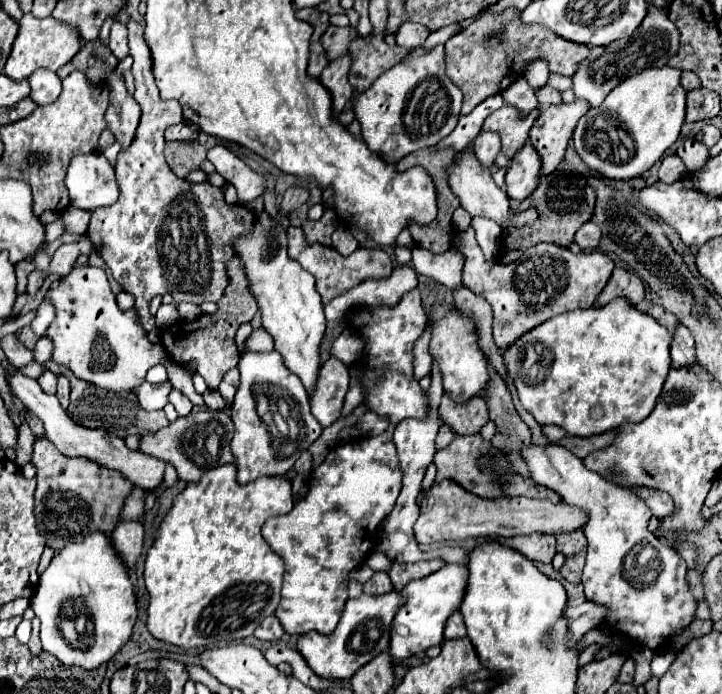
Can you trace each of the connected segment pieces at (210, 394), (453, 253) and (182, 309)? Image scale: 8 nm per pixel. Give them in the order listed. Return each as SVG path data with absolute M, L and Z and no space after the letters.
M208 389L204 395L204 401L206 401L206 405L208 405L208 409L214 409L214 411L218 411L218 409L224 409L226 407L226 401L220 397L220 393L218 391L212 391L212 389Z
M414 247L412 249L412 267L426 277L432 277L434 281L446 285L448 289L462 287L462 267L464 267L464 255L458 249L448 249L444 253L430 253L428 249Z
M176 303L176 309L178 309L180 317L186 321L192 321L192 317L200 315L200 307L192 305L192 303Z

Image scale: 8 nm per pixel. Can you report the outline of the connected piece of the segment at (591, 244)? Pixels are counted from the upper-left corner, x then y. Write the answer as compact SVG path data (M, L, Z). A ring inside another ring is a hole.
M584 223L578 231L576 231L576 235L574 235L574 241L578 243L578 247L580 249L596 249L596 245L598 245L598 241L600 241L600 227L598 225L594 225L594 223Z

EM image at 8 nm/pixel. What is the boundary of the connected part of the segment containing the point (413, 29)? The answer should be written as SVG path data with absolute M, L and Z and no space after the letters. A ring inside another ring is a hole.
M406 21L404 25L400 25L400 29L396 31L396 43L406 47L406 49L414 49L414 47L422 47L426 37L430 31L426 31L420 23Z

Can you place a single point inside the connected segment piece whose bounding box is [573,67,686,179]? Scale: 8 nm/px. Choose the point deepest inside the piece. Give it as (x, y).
(652, 104)

